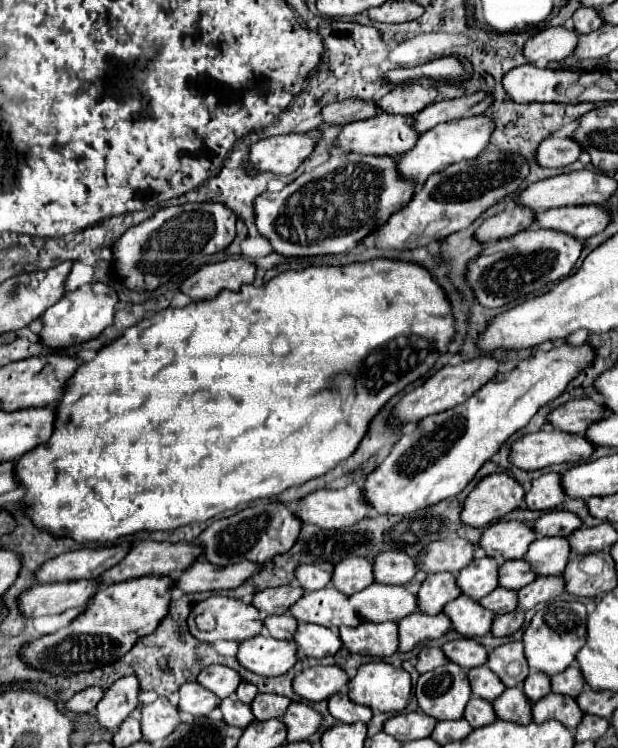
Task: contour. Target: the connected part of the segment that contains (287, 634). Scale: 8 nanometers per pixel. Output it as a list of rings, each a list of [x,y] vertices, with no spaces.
[[[273,615],[263,619],[263,627],[275,639],[291,639],[293,631],[297,629],[297,621],[291,615]]]

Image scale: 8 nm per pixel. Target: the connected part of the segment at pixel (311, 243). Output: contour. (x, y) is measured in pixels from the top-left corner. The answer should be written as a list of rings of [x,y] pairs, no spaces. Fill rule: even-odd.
[[[333,155],[317,169],[299,175],[295,181],[285,185],[279,193],[261,193],[253,201],[255,225],[257,231],[271,243],[273,251],[287,257],[313,257],[313,255],[331,255],[345,253],[373,233],[381,223],[389,219],[395,211],[405,207],[413,197],[413,187],[401,183],[393,175],[393,157],[365,157],[365,155]]]

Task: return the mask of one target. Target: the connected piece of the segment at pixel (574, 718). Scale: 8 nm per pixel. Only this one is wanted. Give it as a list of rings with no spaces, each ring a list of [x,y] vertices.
[[[549,693],[543,699],[539,699],[531,707],[531,715],[535,723],[545,723],[545,721],[555,719],[563,723],[569,731],[575,731],[575,727],[583,719],[581,709],[577,707],[575,699],[567,695],[557,695],[557,693]]]

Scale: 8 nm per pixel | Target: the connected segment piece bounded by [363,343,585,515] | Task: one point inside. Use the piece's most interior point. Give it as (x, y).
(436, 461)

